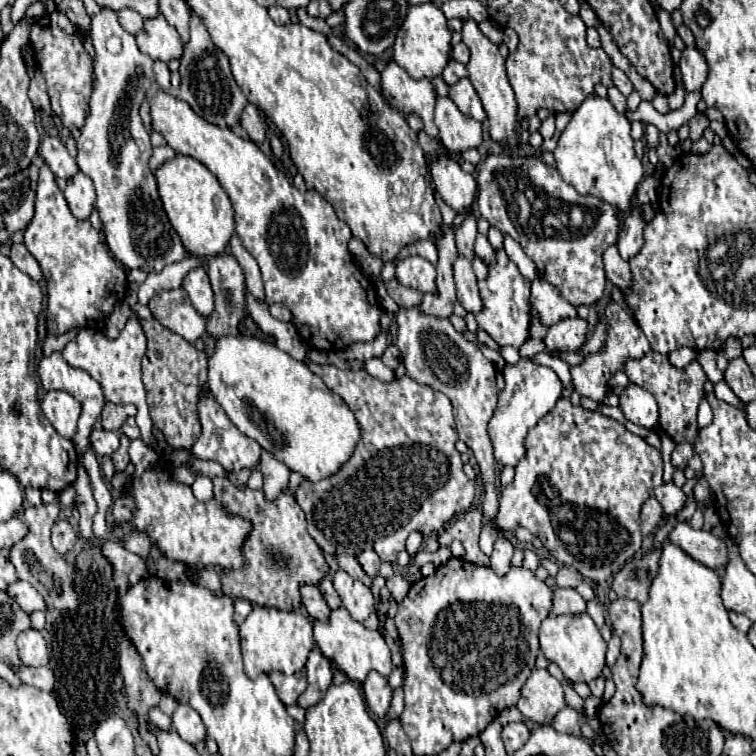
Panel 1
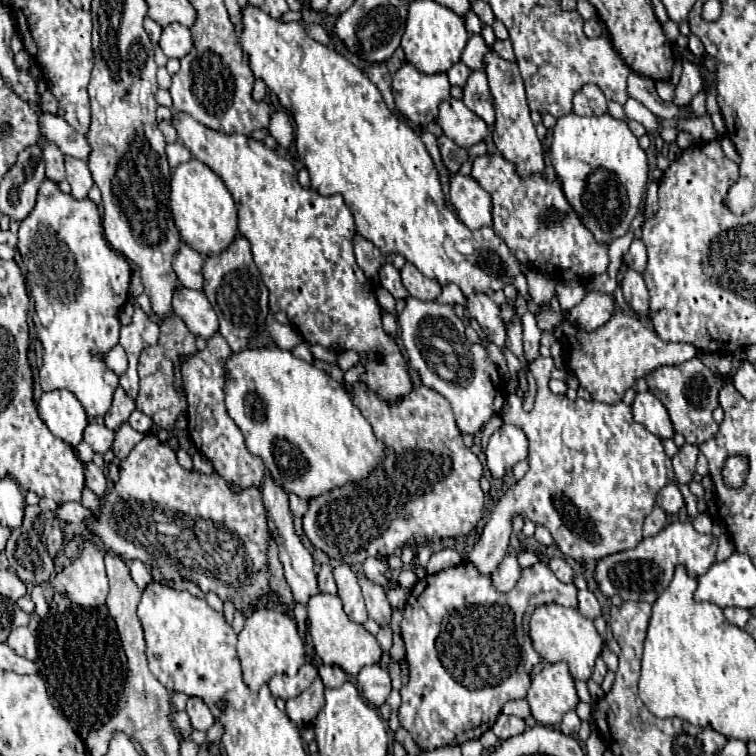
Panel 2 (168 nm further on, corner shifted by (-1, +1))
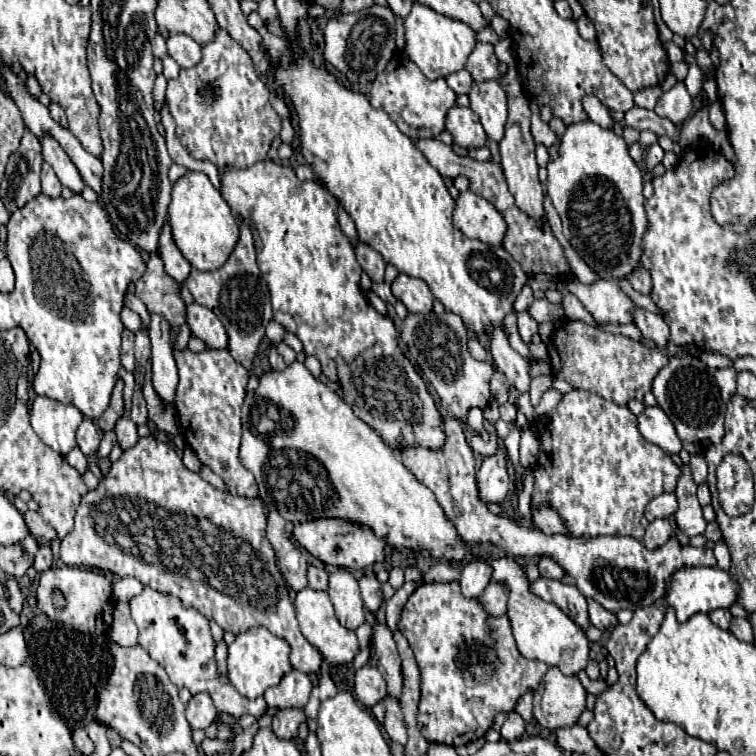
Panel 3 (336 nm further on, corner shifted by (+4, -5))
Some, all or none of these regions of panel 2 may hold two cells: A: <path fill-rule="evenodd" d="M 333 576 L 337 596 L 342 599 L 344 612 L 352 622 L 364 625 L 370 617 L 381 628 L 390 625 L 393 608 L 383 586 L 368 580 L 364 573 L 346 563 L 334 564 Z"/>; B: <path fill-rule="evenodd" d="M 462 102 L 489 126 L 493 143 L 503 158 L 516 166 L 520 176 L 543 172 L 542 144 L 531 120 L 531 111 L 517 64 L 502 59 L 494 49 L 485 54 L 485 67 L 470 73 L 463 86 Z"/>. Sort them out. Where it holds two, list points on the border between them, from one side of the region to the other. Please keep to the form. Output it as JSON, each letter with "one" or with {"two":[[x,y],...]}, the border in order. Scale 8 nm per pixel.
{"A":{"two":[[356,570],[356,577],[368,616]]},"B":{"two":[[483,70],[492,98],[494,120],[491,130]]}}

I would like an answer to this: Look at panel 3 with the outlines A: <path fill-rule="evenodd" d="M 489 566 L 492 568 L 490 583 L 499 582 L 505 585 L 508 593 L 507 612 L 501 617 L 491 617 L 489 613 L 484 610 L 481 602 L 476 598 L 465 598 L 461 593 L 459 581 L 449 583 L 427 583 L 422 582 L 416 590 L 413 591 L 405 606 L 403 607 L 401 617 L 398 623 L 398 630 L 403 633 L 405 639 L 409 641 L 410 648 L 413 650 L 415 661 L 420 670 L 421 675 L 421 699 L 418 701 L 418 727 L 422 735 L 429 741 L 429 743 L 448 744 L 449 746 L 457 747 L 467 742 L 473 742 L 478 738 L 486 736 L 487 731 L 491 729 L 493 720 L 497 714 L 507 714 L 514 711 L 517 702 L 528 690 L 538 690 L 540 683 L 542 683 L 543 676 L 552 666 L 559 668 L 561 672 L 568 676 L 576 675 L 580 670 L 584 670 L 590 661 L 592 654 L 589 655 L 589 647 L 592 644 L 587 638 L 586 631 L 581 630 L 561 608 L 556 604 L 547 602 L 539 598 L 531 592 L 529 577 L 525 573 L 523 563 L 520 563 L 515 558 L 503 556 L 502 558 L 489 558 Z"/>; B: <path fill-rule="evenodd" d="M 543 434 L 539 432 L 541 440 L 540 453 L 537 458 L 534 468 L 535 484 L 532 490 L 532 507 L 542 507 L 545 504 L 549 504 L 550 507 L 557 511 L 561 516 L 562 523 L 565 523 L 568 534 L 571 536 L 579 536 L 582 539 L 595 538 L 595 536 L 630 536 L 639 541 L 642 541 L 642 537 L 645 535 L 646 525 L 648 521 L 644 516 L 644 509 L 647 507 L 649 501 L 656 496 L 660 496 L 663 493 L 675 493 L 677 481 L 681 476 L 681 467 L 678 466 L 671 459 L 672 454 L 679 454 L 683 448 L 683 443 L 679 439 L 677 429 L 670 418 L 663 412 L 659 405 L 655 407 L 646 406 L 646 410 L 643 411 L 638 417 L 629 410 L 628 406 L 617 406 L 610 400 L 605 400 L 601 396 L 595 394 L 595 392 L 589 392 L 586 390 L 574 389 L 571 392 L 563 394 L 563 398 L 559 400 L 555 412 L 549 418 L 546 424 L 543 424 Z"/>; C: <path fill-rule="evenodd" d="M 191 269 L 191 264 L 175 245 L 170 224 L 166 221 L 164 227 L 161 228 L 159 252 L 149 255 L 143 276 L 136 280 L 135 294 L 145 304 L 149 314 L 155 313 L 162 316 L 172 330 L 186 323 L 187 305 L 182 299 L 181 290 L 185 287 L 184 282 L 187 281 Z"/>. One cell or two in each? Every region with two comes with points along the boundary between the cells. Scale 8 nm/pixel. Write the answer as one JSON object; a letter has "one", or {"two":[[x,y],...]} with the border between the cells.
{"A":{"two":[[506,614],[518,651],[529,659],[543,661],[549,667]]},"B":{"two":[[638,417],[638,431],[648,441],[655,443],[670,455]]},"C":{"two":[[158,253],[157,255],[164,269],[175,279],[183,283]]}}

